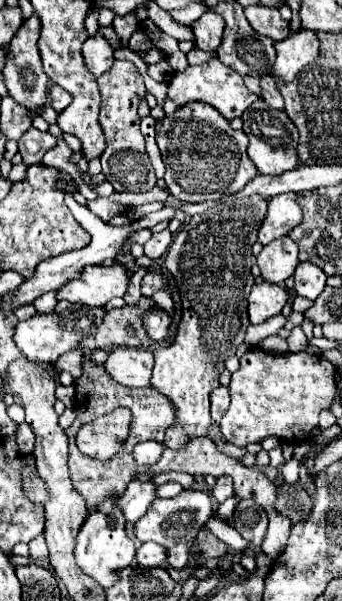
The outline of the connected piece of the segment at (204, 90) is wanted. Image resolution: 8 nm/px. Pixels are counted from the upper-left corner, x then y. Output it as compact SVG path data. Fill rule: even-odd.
M217 56L209 62L203 62L201 66L187 66L187 70L175 72L169 82L167 96L173 98L177 102L177 106L181 106L189 100L207 102L213 108L217 108L227 120L239 118L257 100L257 96L253 92L249 92L249 88L245 86L243 78L237 76L237 72L233 72L225 64L221 64L221 60L217 60Z

